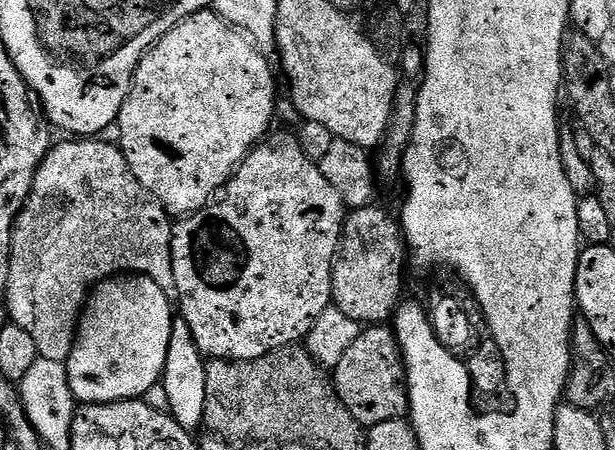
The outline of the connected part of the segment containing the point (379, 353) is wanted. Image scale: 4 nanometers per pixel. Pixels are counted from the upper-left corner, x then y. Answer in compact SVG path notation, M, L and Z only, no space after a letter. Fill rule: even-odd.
M387 324L361 328L358 339L354 339L346 356L336 364L331 378L336 384L338 399L360 425L371 427L386 423L386 419L409 416L408 370L404 368L395 332Z

